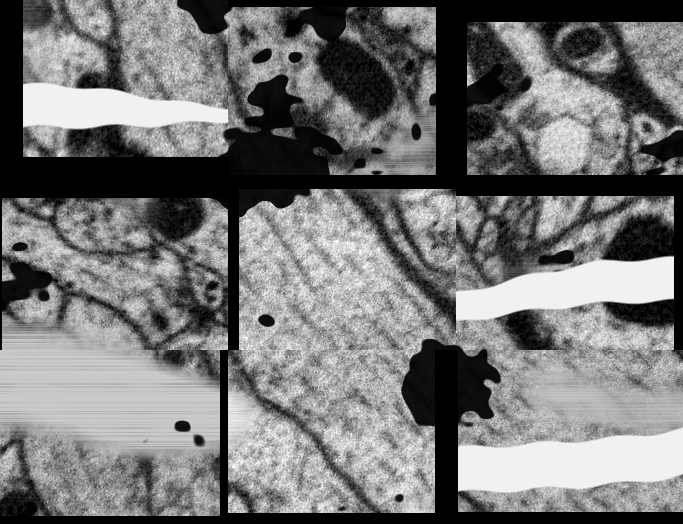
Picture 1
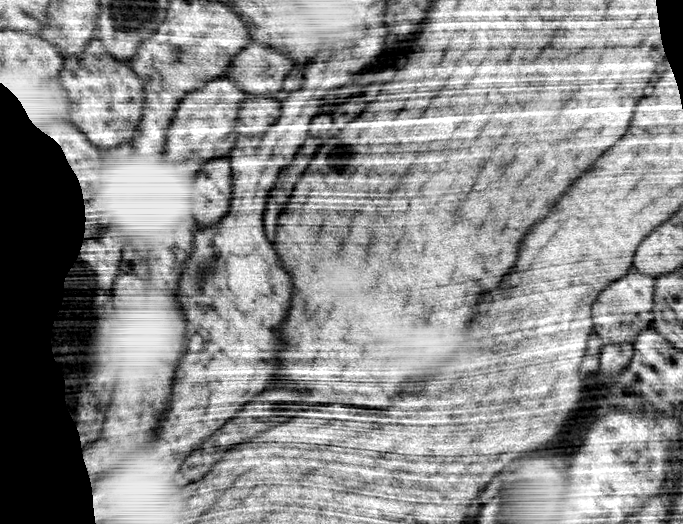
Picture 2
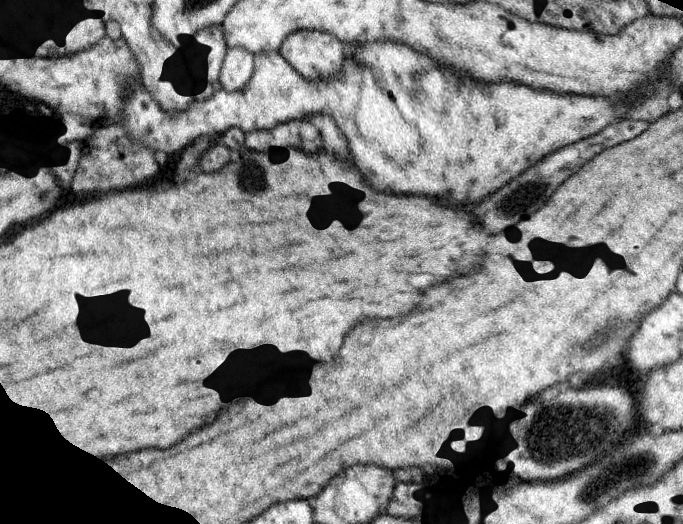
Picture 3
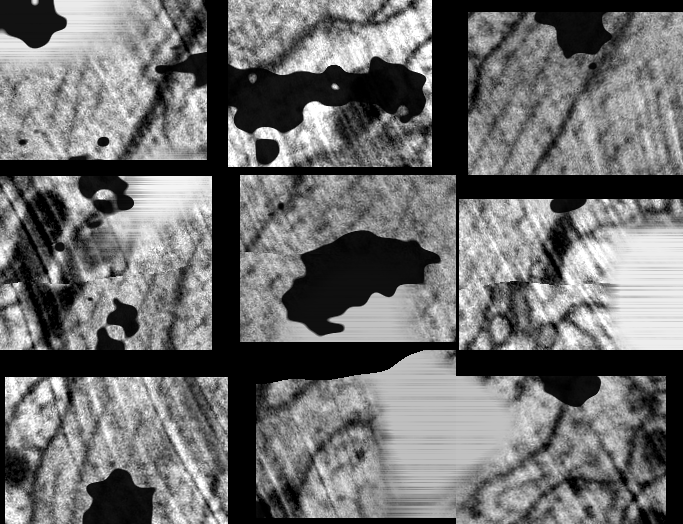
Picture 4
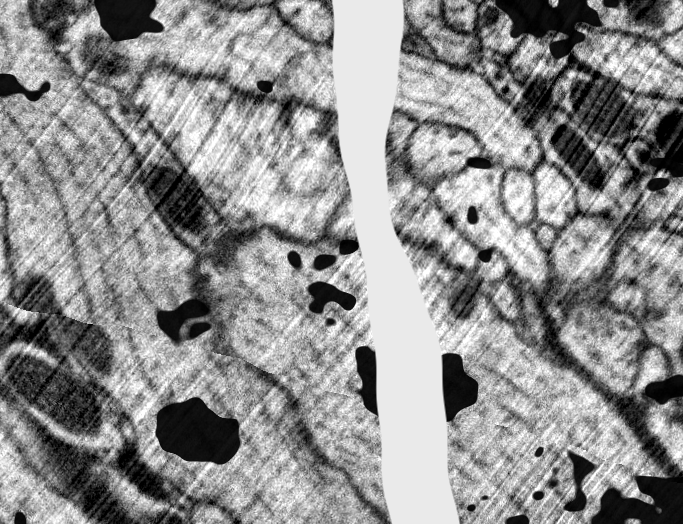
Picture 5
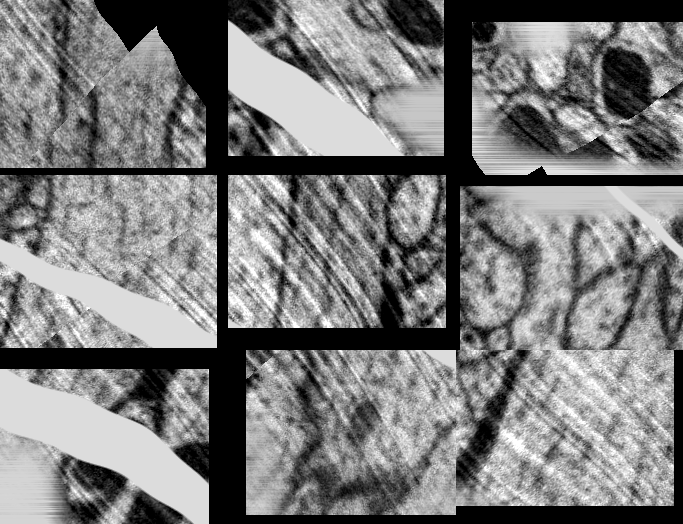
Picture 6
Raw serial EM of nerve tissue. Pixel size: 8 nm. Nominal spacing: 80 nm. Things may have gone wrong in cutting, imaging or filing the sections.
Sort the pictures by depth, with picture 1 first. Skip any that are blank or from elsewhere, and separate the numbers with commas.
1, 6, 4, 2, 3, 5

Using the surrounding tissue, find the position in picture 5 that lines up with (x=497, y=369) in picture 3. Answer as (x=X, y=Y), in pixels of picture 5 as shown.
(x=144, y=387)

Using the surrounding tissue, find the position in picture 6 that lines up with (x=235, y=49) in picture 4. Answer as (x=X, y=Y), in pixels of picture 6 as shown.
(x=347, y=431)

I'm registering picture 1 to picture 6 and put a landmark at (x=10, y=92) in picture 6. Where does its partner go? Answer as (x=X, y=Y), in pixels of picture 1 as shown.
(x=429, y=490)

